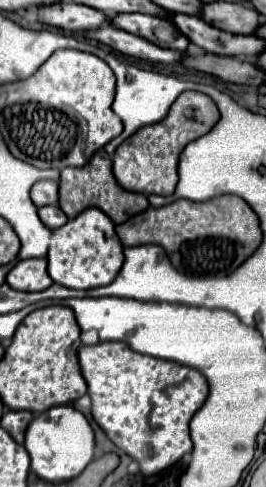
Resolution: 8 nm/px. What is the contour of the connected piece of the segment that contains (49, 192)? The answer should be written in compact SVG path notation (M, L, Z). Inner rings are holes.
M40 180L32 186L30 196L38 208L48 204L58 204L58 184L52 180Z

